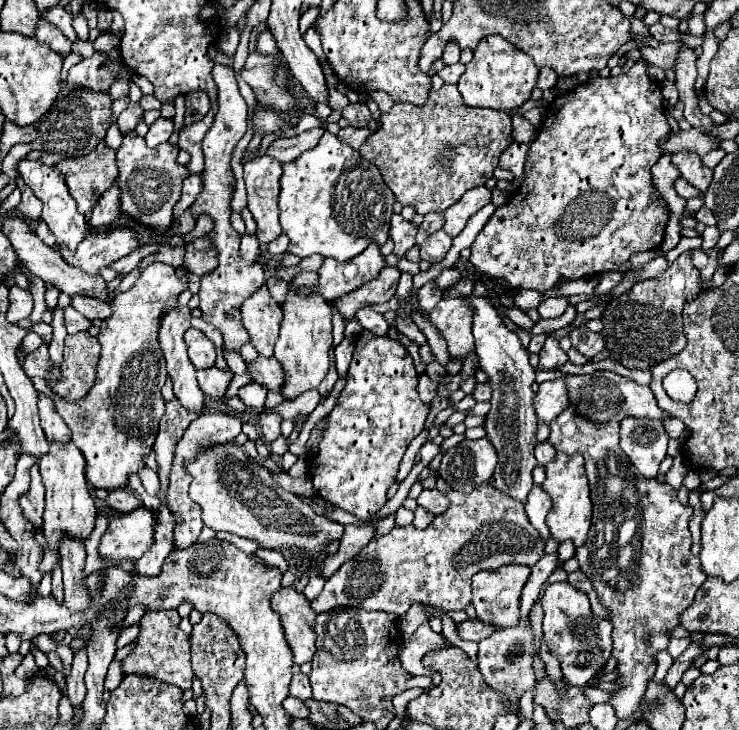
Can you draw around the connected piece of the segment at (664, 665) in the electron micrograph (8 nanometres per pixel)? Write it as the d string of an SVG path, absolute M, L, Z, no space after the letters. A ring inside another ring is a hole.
M666 650L659 652L655 656L655 659L657 662L657 668L653 680L660 683L665 677L668 669L673 665L674 659Z

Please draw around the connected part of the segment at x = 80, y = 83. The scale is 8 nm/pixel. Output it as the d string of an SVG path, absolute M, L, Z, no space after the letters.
M95 52L91 58L81 60L77 66L69 70L67 86L61 90L59 98L65 98L75 88L89 88L93 92L109 92L119 66L121 64L109 62L105 54Z

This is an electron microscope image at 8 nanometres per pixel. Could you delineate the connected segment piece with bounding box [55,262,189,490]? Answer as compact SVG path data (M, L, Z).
M155 262L147 266L131 290L121 292L113 300L113 316L101 322L97 336L101 344L101 360L97 380L89 398L67 404L55 400L55 412L73 432L73 444L85 456L87 480L95 488L125 488L127 474L145 466L143 458L151 452L157 436L159 420L165 414L161 388L167 378L165 358L157 340L161 318L177 306L177 296L189 286L187 276L177 276L177 268Z

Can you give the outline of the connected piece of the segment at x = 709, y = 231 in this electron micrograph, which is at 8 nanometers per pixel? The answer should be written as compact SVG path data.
M716 225L711 227L706 227L704 232L701 234L703 240L705 241L705 251L707 249L712 249L715 247L719 239L720 233L721 232L719 231Z

